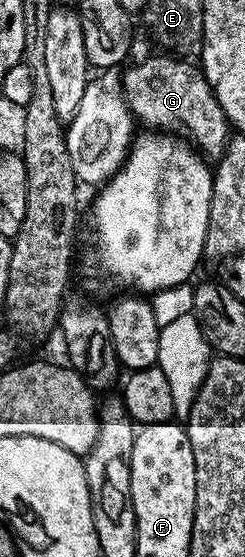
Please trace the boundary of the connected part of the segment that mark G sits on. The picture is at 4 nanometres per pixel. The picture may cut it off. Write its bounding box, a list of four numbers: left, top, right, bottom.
[122,56,229,160]

